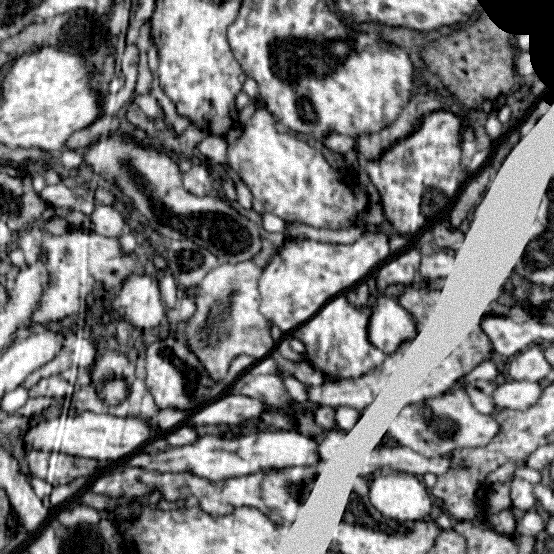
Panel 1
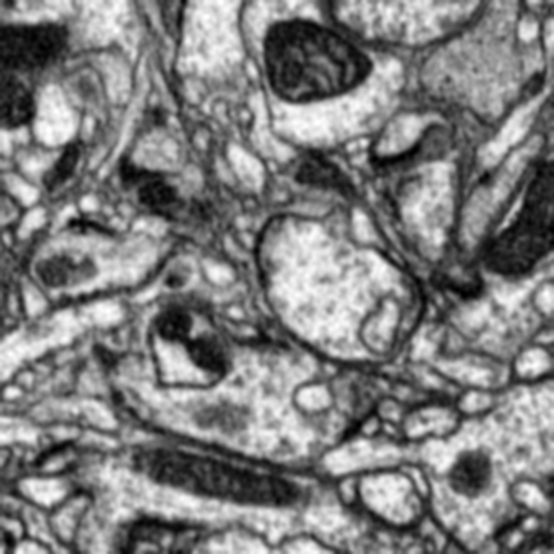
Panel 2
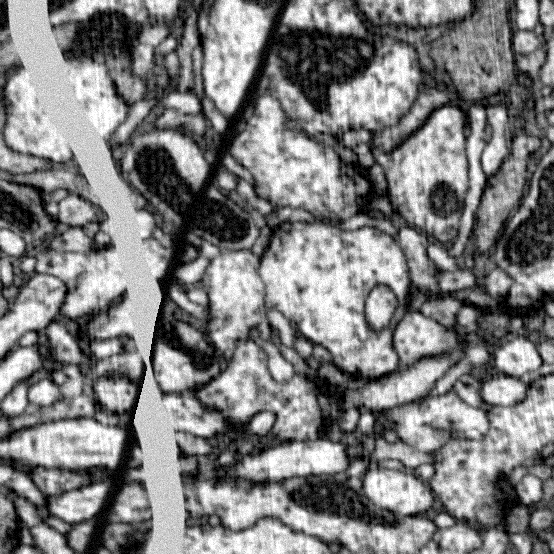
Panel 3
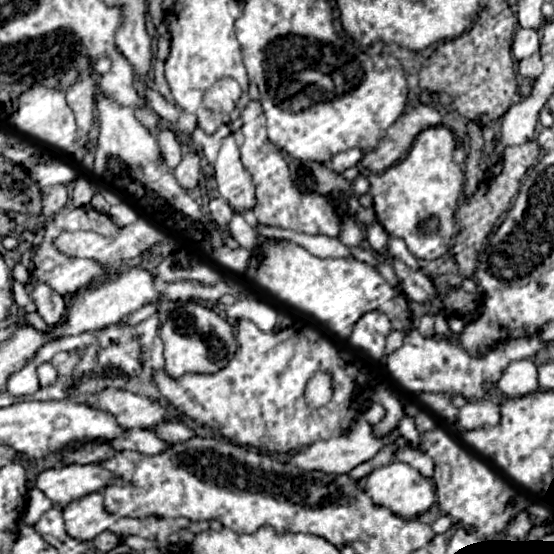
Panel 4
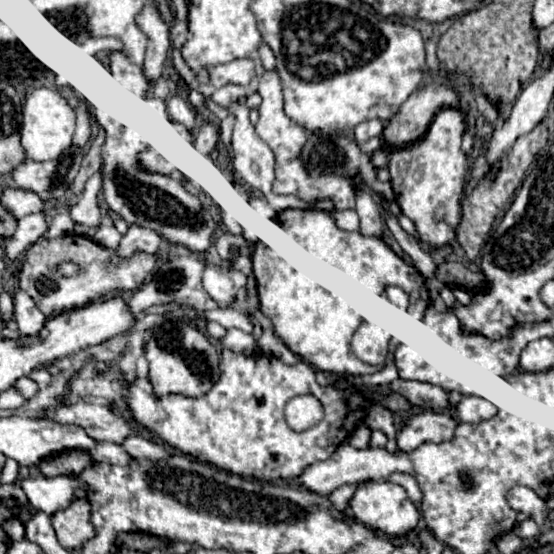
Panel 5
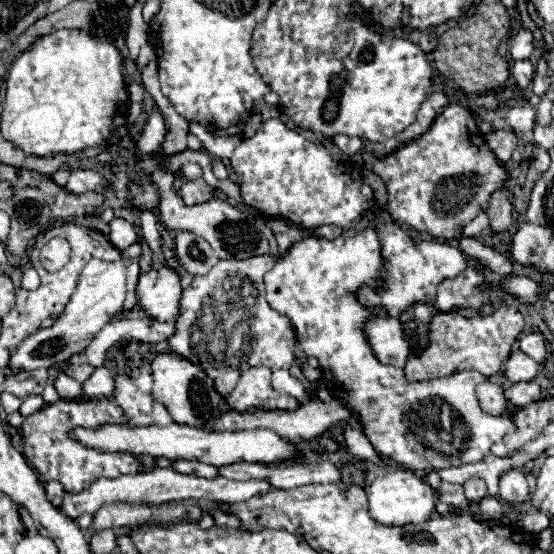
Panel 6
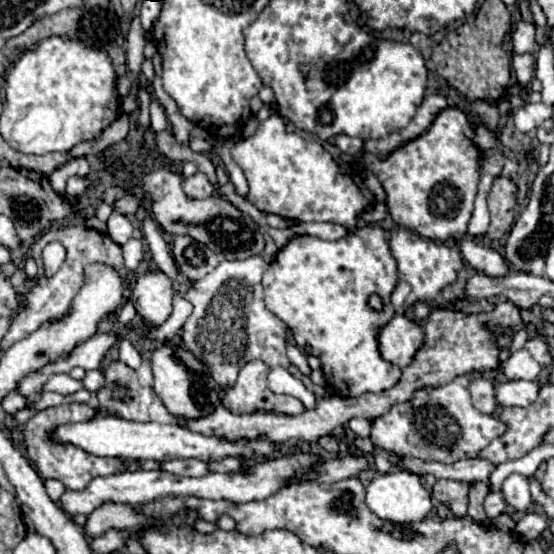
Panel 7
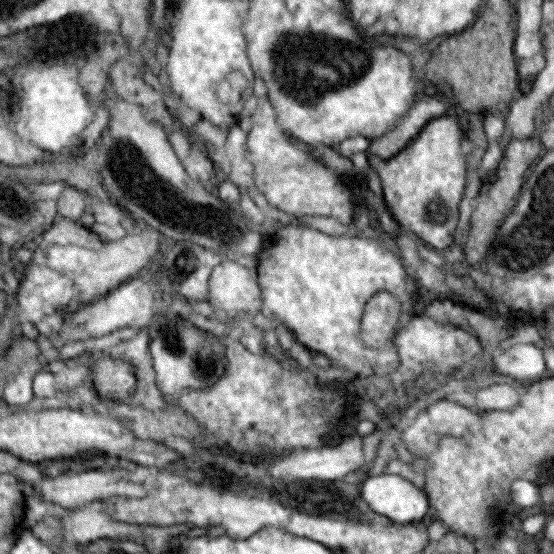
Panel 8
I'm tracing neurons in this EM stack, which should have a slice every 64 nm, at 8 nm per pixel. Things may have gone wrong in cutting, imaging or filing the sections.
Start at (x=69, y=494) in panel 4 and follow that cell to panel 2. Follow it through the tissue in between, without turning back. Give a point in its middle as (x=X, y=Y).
(x=47, y=493)

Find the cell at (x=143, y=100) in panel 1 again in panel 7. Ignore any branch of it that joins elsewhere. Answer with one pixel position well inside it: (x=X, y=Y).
(x=159, y=120)

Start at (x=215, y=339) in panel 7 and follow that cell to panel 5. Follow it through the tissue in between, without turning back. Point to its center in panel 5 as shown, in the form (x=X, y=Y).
(x=222, y=284)

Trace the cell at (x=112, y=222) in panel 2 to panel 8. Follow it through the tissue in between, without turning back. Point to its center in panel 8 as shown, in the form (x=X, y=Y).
(x=106, y=233)

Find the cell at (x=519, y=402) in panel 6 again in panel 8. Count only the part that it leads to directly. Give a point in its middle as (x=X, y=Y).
(x=497, y=398)

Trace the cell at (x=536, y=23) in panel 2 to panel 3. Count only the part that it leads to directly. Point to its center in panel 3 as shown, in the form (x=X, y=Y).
(x=526, y=42)

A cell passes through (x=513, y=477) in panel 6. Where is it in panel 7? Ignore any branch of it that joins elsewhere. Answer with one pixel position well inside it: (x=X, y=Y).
(x=516, y=488)

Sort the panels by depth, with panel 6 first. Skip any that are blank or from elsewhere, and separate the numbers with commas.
6, 7, 1, 3, 8, 4, 5, 2

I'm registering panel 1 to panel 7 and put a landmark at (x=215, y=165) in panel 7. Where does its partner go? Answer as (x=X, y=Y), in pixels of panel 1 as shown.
(x=213, y=166)

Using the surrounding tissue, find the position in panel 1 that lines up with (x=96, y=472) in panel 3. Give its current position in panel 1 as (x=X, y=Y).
(x=87, y=460)

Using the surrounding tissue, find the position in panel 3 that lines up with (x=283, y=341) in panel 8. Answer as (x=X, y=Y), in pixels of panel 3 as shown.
(x=286, y=332)

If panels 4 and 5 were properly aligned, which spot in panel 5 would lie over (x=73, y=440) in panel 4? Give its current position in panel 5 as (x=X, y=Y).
(x=64, y=452)

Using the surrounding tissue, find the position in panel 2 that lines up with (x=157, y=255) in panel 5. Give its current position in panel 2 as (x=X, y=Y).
(x=162, y=248)

